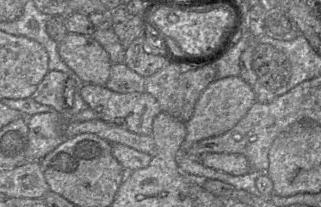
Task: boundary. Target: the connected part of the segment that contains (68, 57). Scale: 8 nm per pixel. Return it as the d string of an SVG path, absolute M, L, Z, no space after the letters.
M68 32L58 43L58 52L83 84L105 86L112 62L93 36Z

